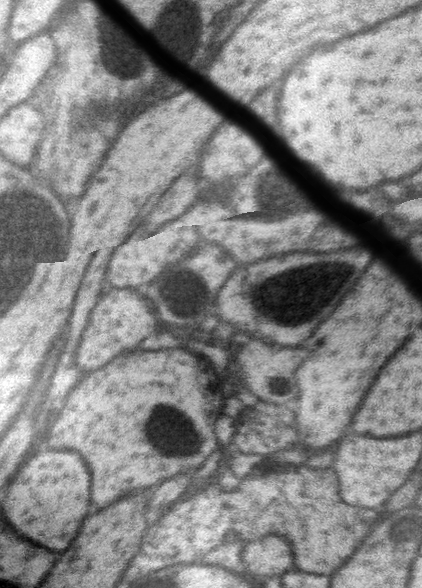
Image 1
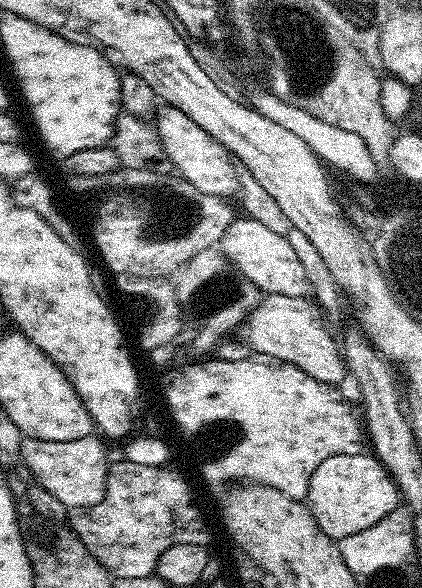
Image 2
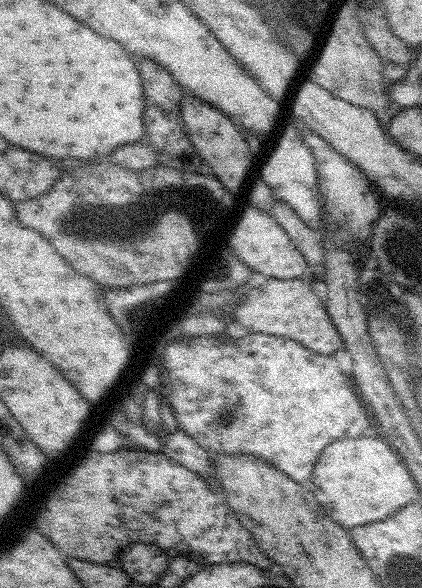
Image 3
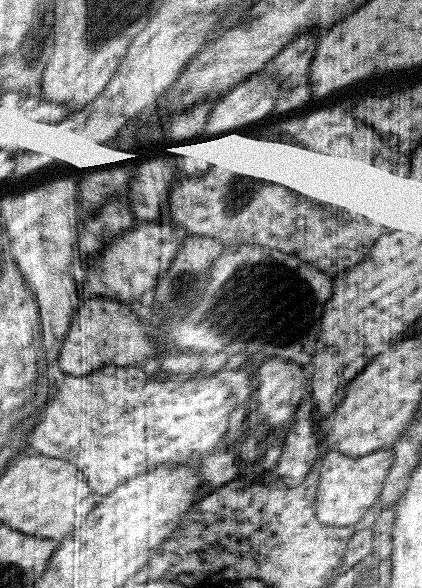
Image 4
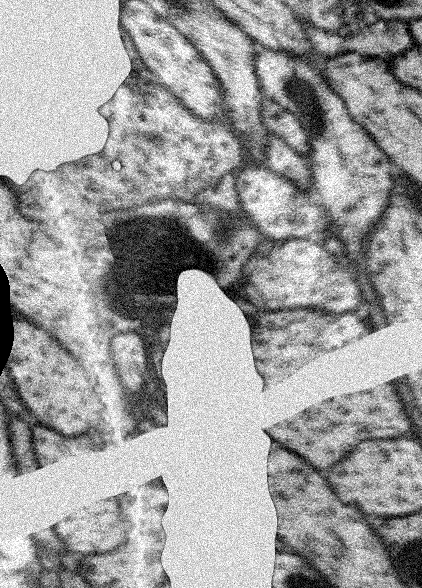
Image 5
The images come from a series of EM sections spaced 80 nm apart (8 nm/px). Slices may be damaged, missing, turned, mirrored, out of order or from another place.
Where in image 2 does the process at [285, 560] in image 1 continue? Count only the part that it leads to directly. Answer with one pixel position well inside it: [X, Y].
[182, 564]

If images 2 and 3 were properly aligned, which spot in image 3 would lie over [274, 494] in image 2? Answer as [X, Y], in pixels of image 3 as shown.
[276, 486]

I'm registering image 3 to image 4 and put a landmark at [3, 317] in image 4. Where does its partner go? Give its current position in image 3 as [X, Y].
[396, 302]

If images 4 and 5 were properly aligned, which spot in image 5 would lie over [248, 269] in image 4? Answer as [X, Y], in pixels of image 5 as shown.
[165, 233]

